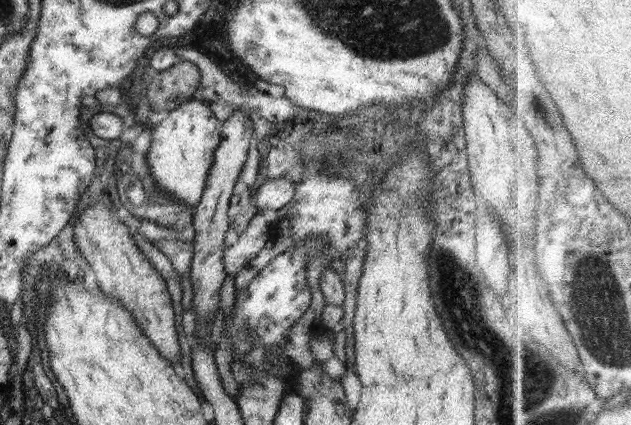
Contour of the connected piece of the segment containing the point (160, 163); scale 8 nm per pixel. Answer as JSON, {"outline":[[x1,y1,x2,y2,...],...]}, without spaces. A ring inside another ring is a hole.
{"outline":[[192,98,182,102,178,108,164,115,151,129,152,141,146,160,154,184,172,200,184,202,192,211,204,194,206,178,214,160,214,151,218,147,222,122,214,116,208,104]]}

